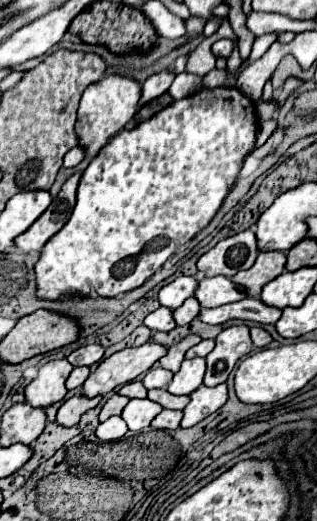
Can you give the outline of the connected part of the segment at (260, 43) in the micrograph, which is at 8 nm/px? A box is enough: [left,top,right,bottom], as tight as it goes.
[236,33,277,78]

